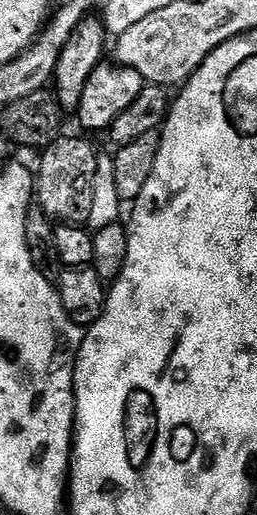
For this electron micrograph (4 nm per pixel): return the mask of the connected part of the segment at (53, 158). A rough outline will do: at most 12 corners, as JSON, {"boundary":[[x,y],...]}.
{"boundary":[[61,135],[39,154],[34,201],[87,226],[98,150]]}

